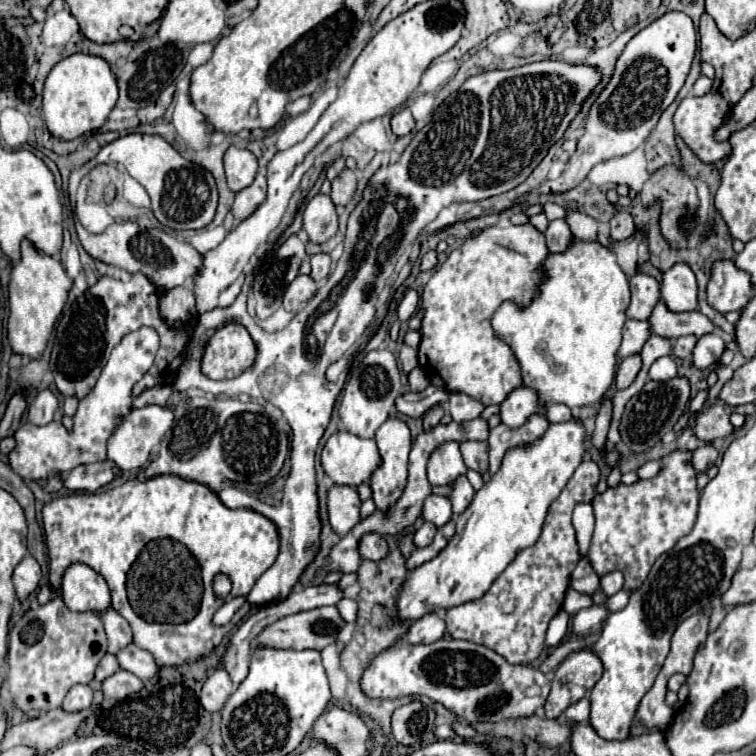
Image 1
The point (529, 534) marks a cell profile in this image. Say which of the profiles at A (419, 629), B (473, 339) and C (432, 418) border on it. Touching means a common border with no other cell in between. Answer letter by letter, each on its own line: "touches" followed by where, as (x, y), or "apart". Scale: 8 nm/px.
A: touches (426, 614)
B: apart
C: apart

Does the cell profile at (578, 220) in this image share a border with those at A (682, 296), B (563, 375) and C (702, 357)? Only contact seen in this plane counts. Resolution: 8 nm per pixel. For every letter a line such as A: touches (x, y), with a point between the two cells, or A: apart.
A: apart
B: touches (585, 240)
C: apart

